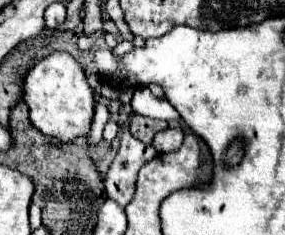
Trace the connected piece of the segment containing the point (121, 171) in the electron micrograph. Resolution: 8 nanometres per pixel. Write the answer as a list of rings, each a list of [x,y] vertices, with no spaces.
[[[131,117],[124,124],[119,153],[117,153],[115,161],[111,163],[111,167],[105,175],[105,181],[103,181],[107,197],[117,201],[123,207],[126,207],[127,203],[133,199],[135,179],[137,179],[139,169],[157,156],[157,151],[152,145],[143,145],[141,141],[131,137],[131,133],[129,133]]]

